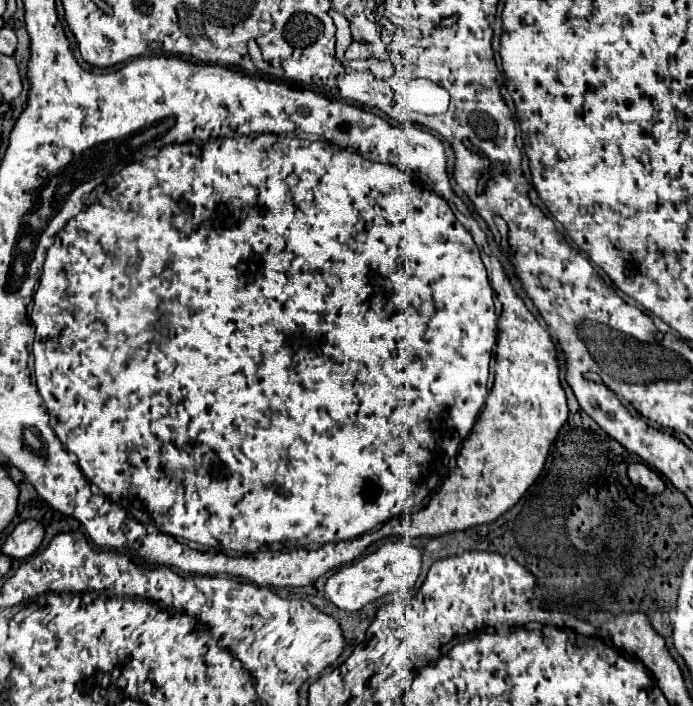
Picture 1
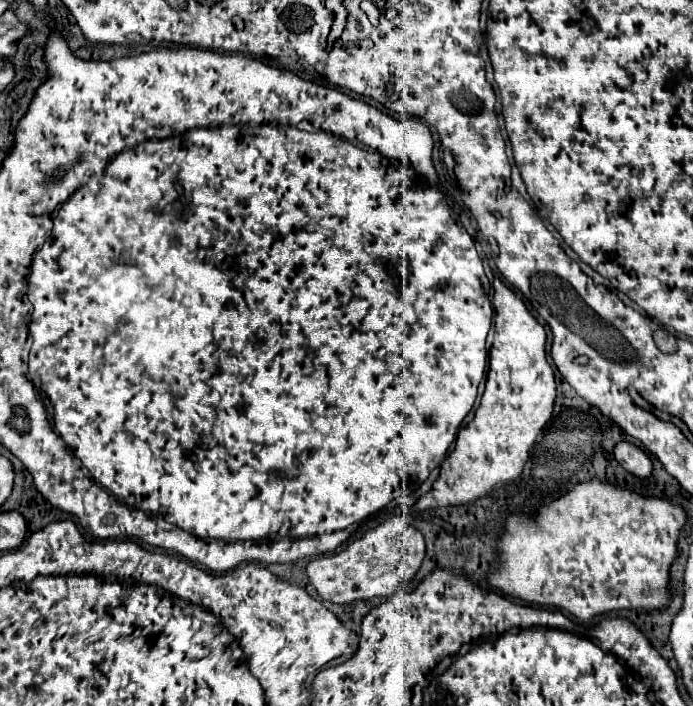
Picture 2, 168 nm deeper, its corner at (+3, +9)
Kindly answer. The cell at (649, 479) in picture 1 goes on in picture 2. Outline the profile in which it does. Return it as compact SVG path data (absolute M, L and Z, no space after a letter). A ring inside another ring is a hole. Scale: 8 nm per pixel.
M625 440L617 442L613 454L615 454L615 460L617 460L627 472L631 472L631 474L635 474L635 476L639 476L639 478L647 478L647 476L651 474L651 470L653 470L651 460L647 458L647 454L645 454L639 446L635 446L635 444L631 444L631 442L625 442Z

